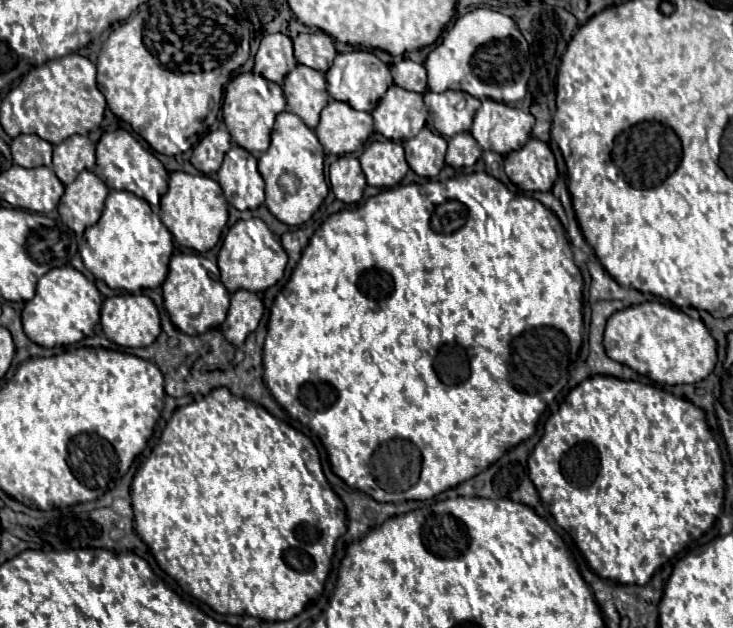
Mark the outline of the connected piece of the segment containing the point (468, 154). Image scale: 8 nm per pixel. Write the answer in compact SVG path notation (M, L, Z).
M461 132L461 134L453 136L447 143L445 162L449 166L453 166L453 168L473 166L481 156L481 148L479 148L479 144L473 140L473 136L469 132Z

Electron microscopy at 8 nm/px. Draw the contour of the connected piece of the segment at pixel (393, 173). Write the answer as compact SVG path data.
M373 142L359 158L367 184L379 188L391 188L407 174L409 164L405 160L403 146L397 142Z

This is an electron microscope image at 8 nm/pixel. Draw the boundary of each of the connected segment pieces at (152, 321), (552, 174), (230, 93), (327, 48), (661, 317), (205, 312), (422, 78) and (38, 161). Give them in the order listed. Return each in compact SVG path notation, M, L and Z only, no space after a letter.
M121 294L121 296L107 298L101 308L101 326L103 326L103 334L123 348L149 346L161 332L159 312L153 300L147 296L135 296L135 294Z
M531 138L525 148L505 156L505 174L521 190L549 192L557 178L555 156L545 142Z
M245 72L245 74L237 74L225 90L223 120L237 146L241 146L249 152L265 152L271 142L269 136L271 136L275 116L279 112L283 112L285 106L287 106L287 102L285 102L285 96L283 96L283 90L279 84L273 84L253 72Z
M321 30L297 36L293 40L293 49L299 64L305 64L319 72L325 72L333 64L333 58L337 54L333 40Z
M643 302L615 312L607 320L603 346L611 360L627 364L657 384L669 386L695 384L707 378L717 362L717 344L707 326L701 320L689 318L679 308L661 302Z
M175 254L169 262L169 276L163 282L165 308L171 316L171 322L189 336L207 332L209 328L219 326L229 310L229 292L221 282L221 274L215 262L199 254Z
M401 60L391 66L391 76L397 86L413 92L425 92L427 90L427 72L423 64L417 64L413 60Z
M21 134L10 143L13 162L23 168L50 166L53 145L37 135Z

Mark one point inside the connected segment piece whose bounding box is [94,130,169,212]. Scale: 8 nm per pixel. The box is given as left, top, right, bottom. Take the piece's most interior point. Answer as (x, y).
(122, 163)

